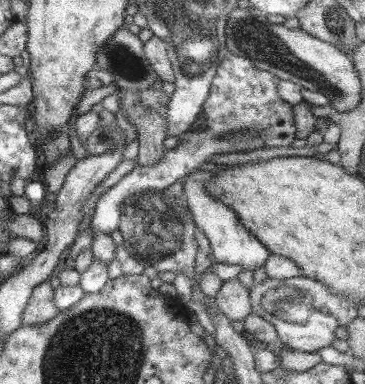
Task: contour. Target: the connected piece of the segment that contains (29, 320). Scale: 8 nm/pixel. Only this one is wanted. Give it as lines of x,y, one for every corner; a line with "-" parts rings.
49,282
41,283
34,288
32,297
23,311
22,326
48,323
59,313
60,310
54,301
53,287

